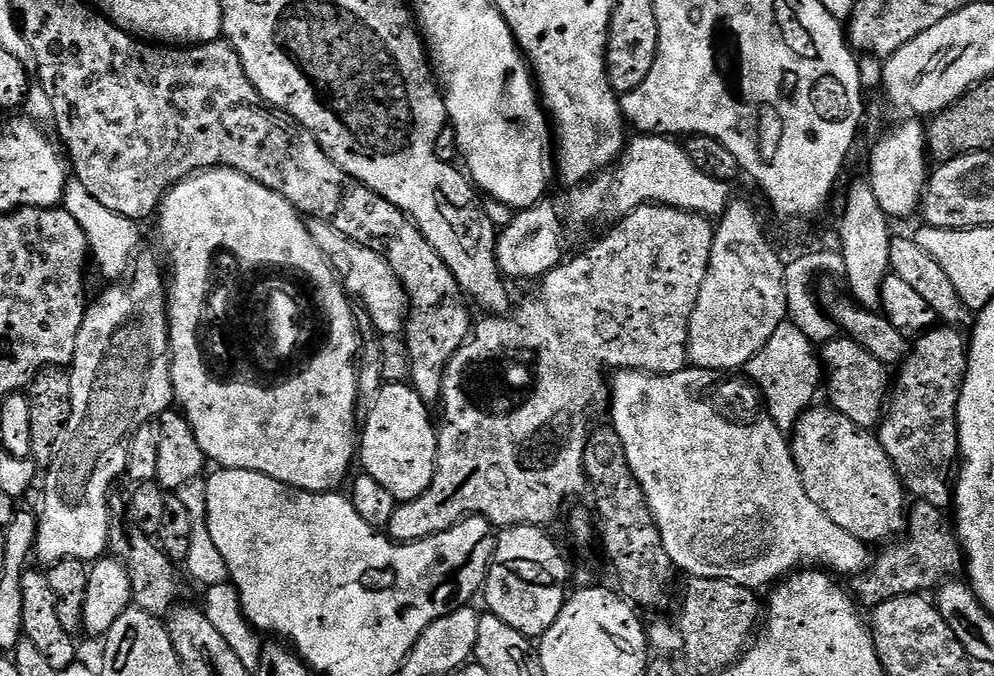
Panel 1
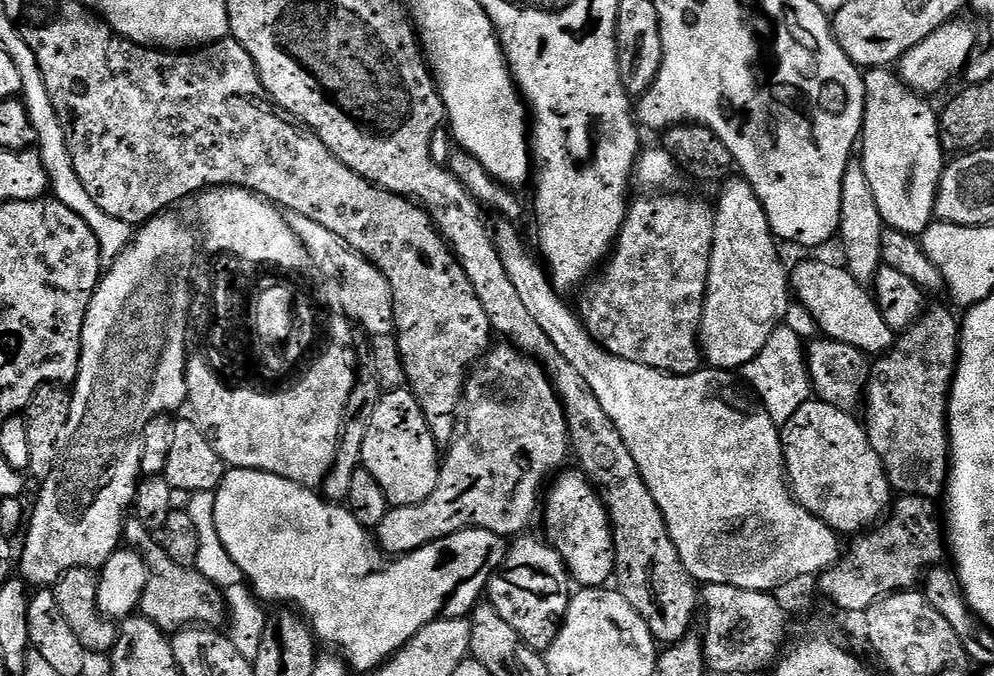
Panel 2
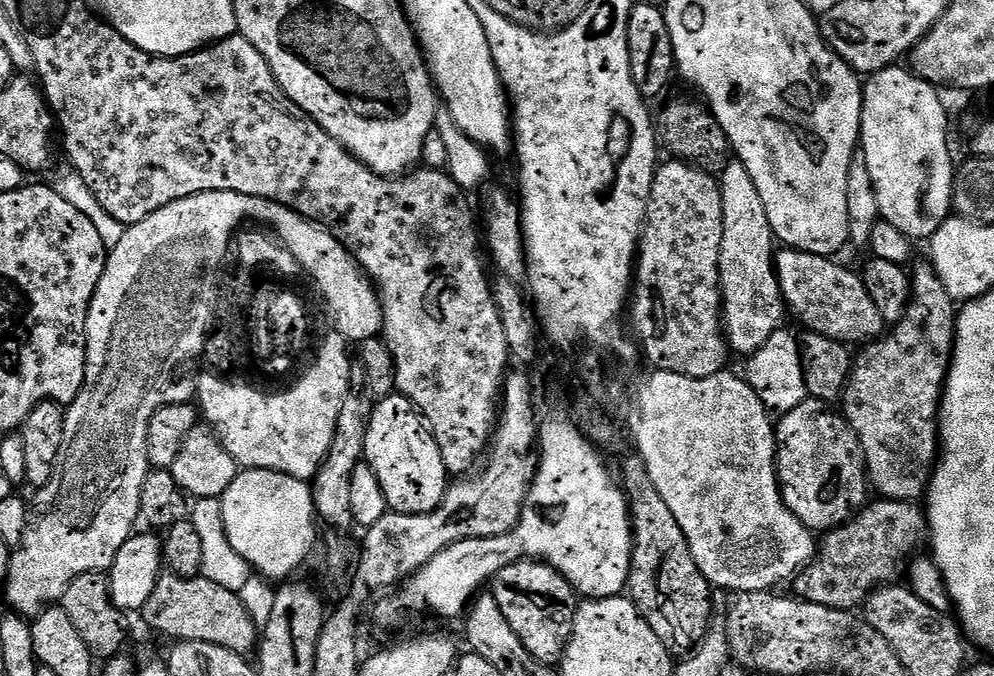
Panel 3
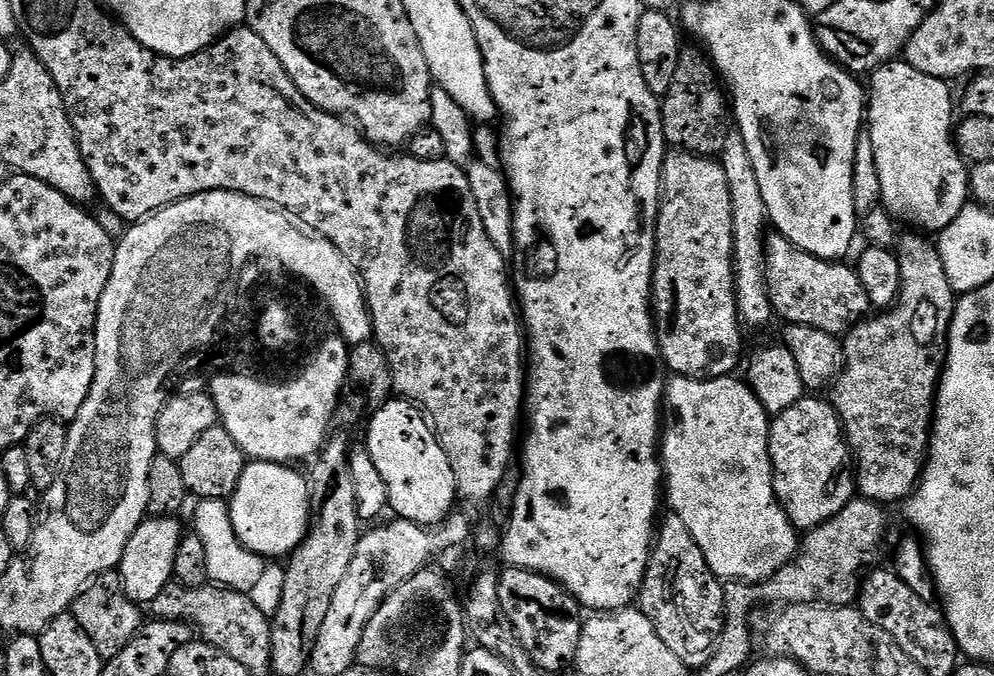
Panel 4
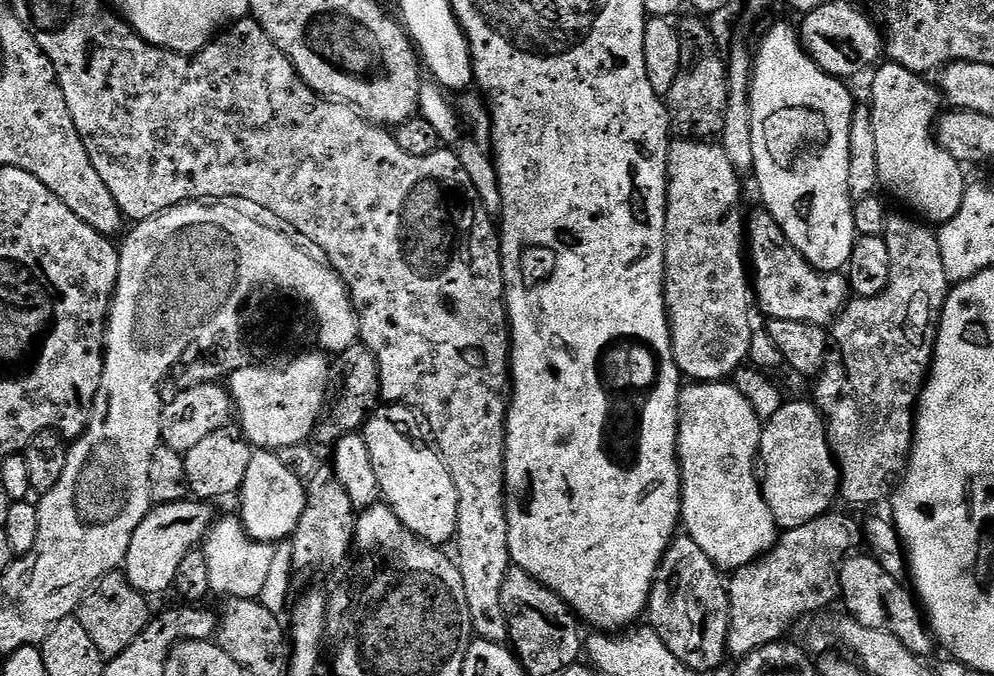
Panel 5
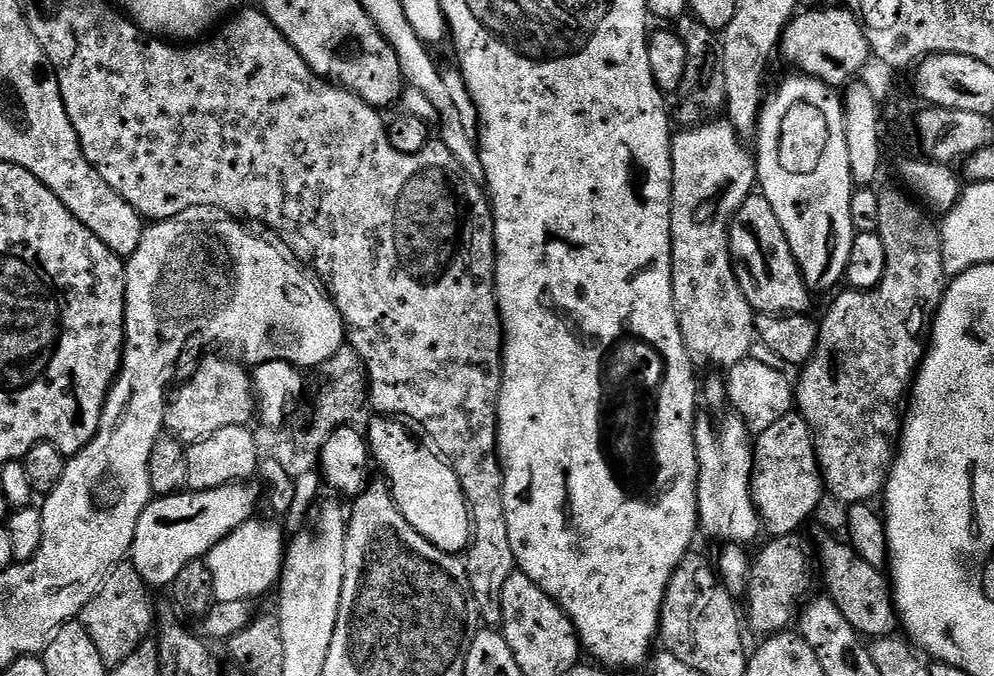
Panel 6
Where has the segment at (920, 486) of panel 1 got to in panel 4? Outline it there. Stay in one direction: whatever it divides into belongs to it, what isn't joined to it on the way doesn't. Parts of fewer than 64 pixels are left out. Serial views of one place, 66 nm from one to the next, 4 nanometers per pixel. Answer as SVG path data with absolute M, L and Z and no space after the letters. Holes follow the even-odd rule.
M901 235L894 248L896 257L900 259L900 270L902 272L902 286L900 287L899 300L891 308L881 311L879 314L869 315L867 318L853 323L849 327L842 340L844 346L844 367L841 368L840 375L837 376L836 381L832 383L830 389L831 406L840 415L840 423L848 441L848 450L852 453L855 491L863 499L873 500L881 506L896 503L899 505L901 502L907 501L908 497L915 492L916 485L920 483L920 474L924 470L924 462L928 455L930 433L934 419L934 401L936 399L940 377L944 371L944 362L948 350L948 327L952 324L952 315L956 309L958 299L957 293L953 292L950 282L946 278L946 266L942 266L939 247L933 241L931 244L927 240L929 239L927 235L914 235L918 236Z

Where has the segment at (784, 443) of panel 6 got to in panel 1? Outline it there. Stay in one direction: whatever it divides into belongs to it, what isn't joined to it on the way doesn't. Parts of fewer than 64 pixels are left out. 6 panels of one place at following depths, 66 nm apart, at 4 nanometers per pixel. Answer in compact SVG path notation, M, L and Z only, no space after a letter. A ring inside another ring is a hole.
M823 407L808 408L790 436L792 457L810 500L834 526L842 526L846 534L854 534L866 545L875 546L879 540L888 542L899 537L906 528L910 500L894 462L890 462L880 444L879 435L854 426L850 418L835 408Z

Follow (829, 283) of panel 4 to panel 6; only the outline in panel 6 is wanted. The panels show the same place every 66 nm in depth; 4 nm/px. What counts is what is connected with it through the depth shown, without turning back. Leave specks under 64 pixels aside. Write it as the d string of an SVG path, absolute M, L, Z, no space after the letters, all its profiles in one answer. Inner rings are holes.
M763 194L748 196L732 215L728 244L732 247L733 261L739 262L742 268L744 263L745 270L752 275L752 284L744 284L744 293L753 312L766 316L787 316L809 311L814 293L806 286L804 275L790 250L790 242L778 222L778 214L774 214L774 206L766 202Z

